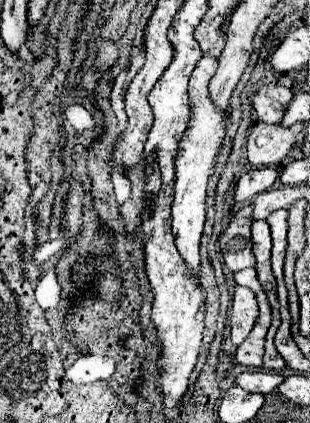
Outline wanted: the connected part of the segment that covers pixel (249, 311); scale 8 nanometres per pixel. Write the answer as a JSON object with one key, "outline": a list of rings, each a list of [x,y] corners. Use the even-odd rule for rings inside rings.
{"outline":[[[236,287],[232,301],[232,315],[230,315],[234,345],[240,345],[248,337],[252,325],[256,323],[256,317],[258,317],[258,305],[254,293],[248,287]]]}

